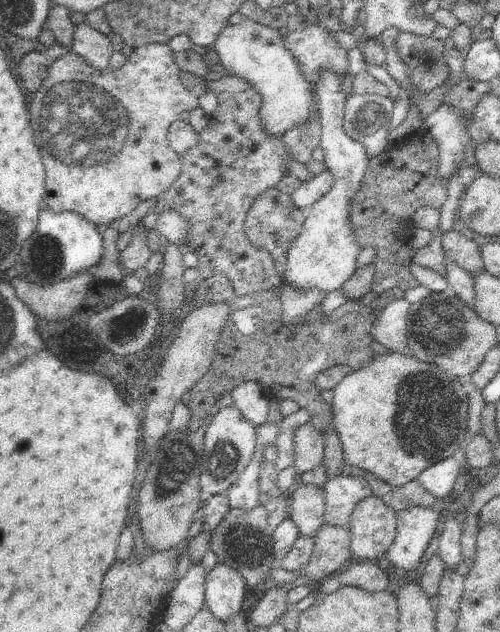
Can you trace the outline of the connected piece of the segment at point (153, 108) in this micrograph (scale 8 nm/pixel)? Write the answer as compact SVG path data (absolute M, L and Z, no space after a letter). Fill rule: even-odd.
M153 42L134 48L121 69L109 65L98 70L83 57L68 51L48 69L41 87L29 98L29 117L35 145L45 157L45 195L42 207L54 211L75 212L95 227L131 213L141 201L158 197L180 174L181 162L168 144L169 126L183 111L199 107L199 98L183 84L184 74L175 63L169 44Z

